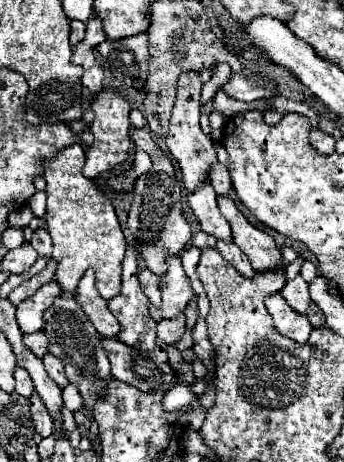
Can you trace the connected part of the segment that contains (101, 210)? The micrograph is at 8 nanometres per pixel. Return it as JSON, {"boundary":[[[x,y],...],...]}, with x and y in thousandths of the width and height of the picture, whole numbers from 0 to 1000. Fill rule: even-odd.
{"boundary":[[[206,312],[206,316],[183,320],[154,346],[131,346],[131,377],[125,377],[125,385],[137,394],[137,407],[131,407],[131,416],[137,416],[131,481],[137,481],[137,502],[154,515],[148,558],[166,567],[160,606],[172,610],[172,619],[189,636],[218,641],[230,602],[241,597],[241,589],[253,580],[270,580],[276,593],[282,593],[282,628],[288,628],[294,645],[323,649],[328,641],[352,636],[352,567],[358,567],[358,554],[363,554],[363,541],[369,541],[369,524],[363,524],[363,511],[352,502],[334,450],[323,446],[323,437],[282,433],[282,424],[299,424],[299,420],[288,420],[270,390],[241,381],[241,372],[235,372],[241,355],[247,355],[247,325],[241,325],[235,312]]]}

